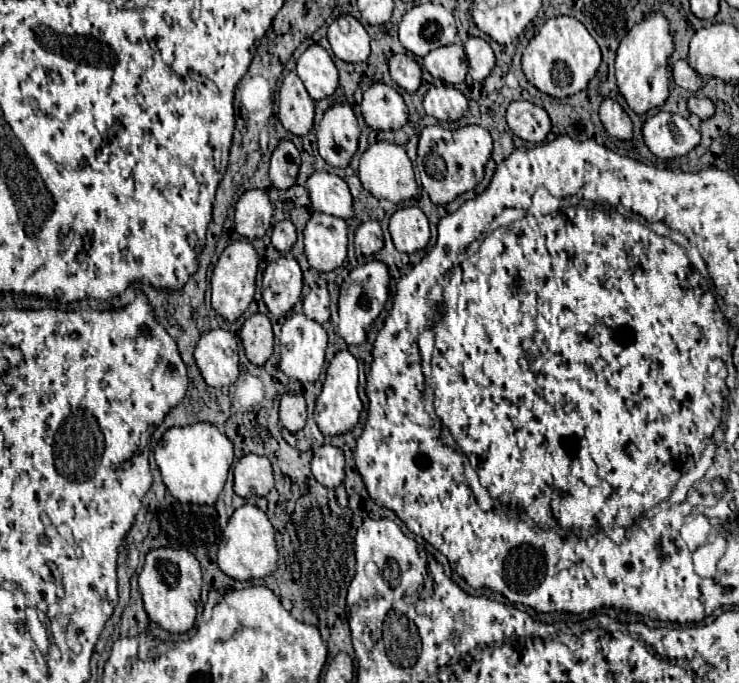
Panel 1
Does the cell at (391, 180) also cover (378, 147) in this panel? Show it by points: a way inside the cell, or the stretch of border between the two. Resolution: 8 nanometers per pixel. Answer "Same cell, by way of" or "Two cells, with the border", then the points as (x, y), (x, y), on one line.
Same cell, by way of (384, 164)

